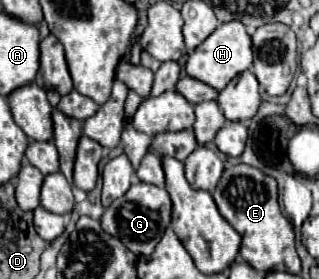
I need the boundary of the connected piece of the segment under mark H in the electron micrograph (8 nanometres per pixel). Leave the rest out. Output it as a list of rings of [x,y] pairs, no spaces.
[[[231,20],[227,24],[221,24],[203,44],[199,44],[193,52],[189,52],[185,70],[191,78],[201,80],[209,84],[215,90],[223,90],[231,78],[235,78],[239,72],[247,70],[253,64],[253,52],[251,52],[251,38],[239,20]]]

